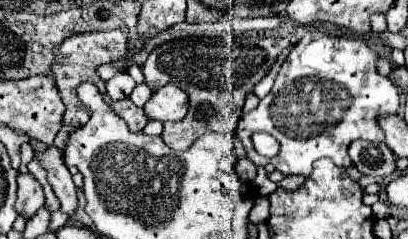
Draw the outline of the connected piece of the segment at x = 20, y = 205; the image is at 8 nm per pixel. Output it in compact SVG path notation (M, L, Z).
M28 172L18 176L18 200L16 200L16 210L18 214L30 218L36 214L36 210L44 204L44 190L40 182Z

